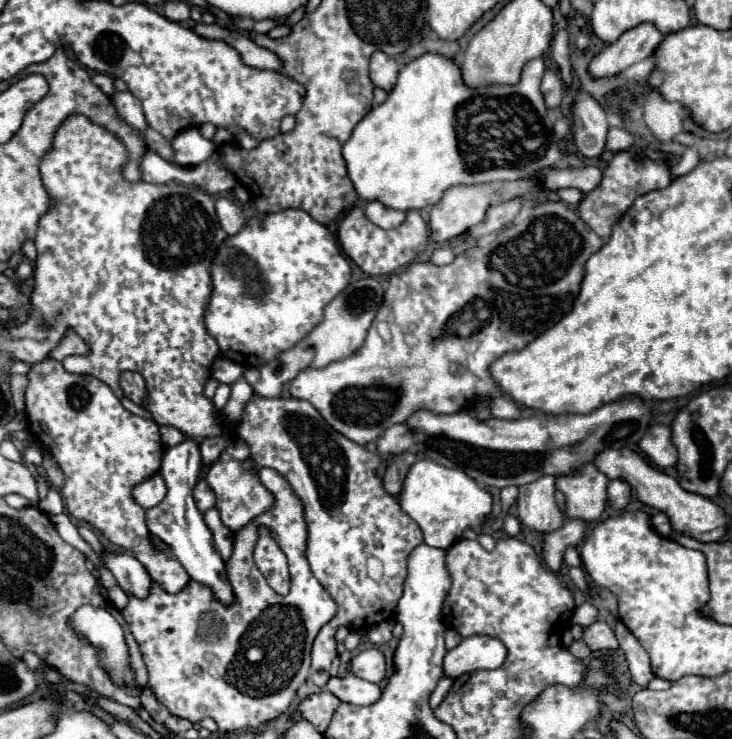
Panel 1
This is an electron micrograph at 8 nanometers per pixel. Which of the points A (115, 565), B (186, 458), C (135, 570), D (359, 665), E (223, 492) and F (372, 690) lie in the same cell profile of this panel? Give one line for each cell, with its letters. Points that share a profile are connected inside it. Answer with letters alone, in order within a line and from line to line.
A C
B
D
E
F

